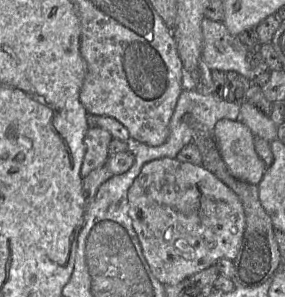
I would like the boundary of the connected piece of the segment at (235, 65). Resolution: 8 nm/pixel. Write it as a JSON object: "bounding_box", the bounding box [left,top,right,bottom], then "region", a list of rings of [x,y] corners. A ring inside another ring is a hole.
{"bounding_box":[202,17,253,82],"region":[[[204,17],[202,33],[202,59],[210,70],[235,71],[253,82],[253,73],[247,61],[248,48],[228,31],[223,22]]]}

